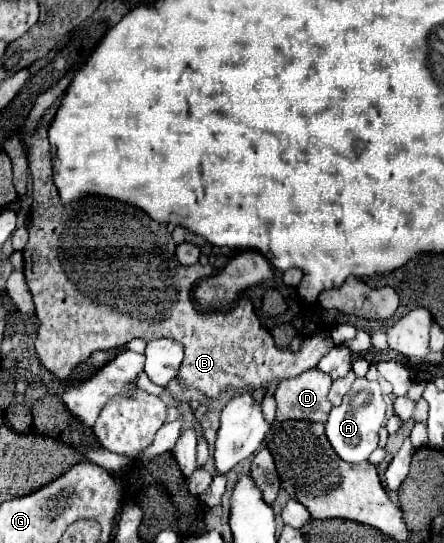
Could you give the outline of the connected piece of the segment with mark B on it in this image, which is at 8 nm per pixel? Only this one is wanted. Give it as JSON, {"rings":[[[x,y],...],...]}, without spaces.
{"rings":[[[48,124],[40,128],[28,142],[28,162],[34,184],[34,200],[30,208],[30,240],[22,254],[26,284],[32,292],[36,316],[40,320],[34,348],[42,366],[48,372],[52,372],[58,380],[68,380],[76,366],[86,362],[98,350],[120,348],[134,338],[142,338],[144,342],[156,338],[170,338],[184,346],[184,362],[182,370],[178,372],[180,386],[200,390],[206,400],[218,400],[222,394],[226,394],[226,388],[230,388],[232,394],[256,394],[260,390],[268,390],[274,382],[314,368],[320,362],[320,358],[334,348],[332,338],[312,336],[304,338],[302,348],[298,352],[292,352],[290,348],[280,350],[274,344],[270,332],[260,324],[254,306],[246,295],[240,296],[240,300],[225,311],[200,310],[192,298],[192,290],[200,280],[208,278],[214,268],[208,264],[180,266],[174,258],[174,240],[166,226],[152,222],[152,218],[148,218],[144,212],[132,206],[108,202],[104,198],[84,198],[84,202],[74,202],[66,208],[60,202],[58,190],[52,182],[52,158],[46,130]]]}

